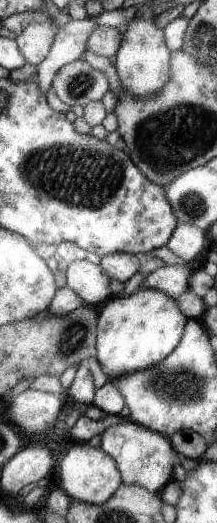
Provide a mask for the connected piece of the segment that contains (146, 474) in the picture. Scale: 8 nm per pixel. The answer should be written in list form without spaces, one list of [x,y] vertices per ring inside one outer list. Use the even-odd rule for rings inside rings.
[[[124,420],[118,425],[108,427],[101,436],[102,445],[100,448],[116,461],[125,485],[139,486],[147,491],[157,493],[174,479],[174,459],[179,455],[171,447],[169,439],[160,433]]]

